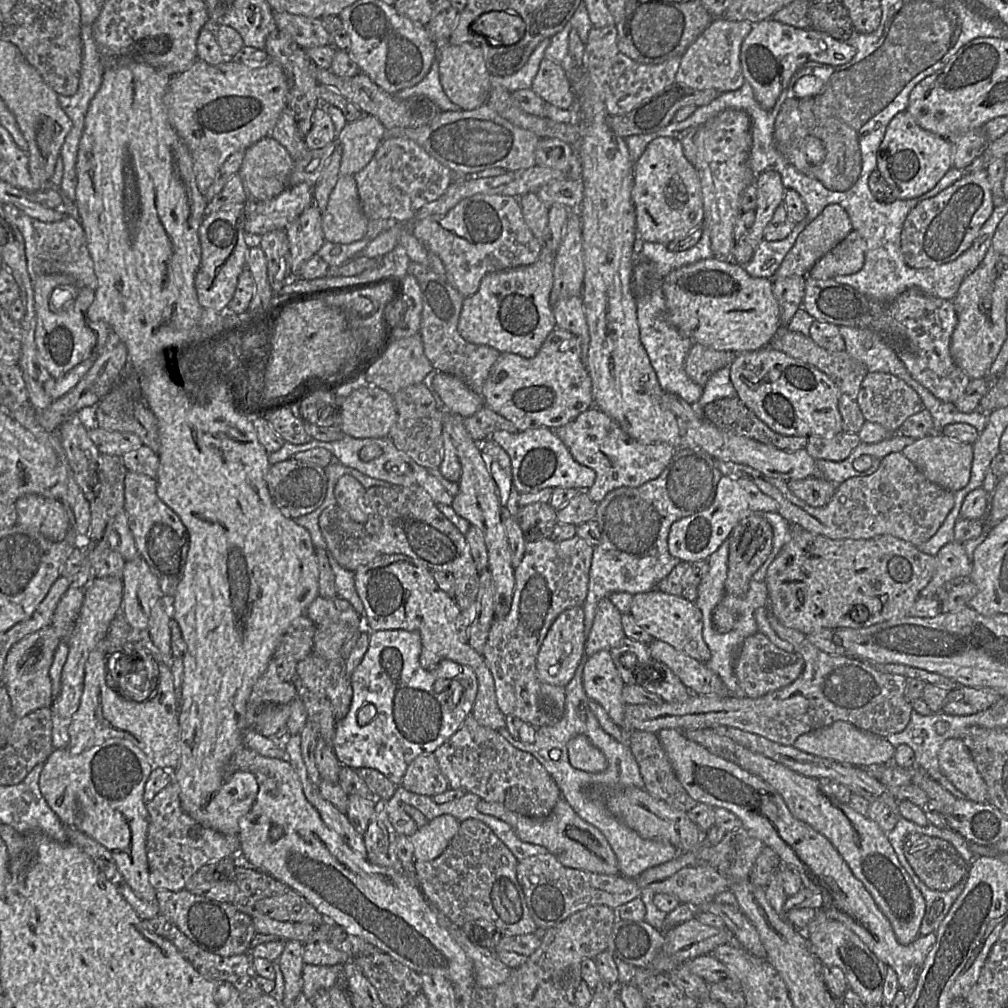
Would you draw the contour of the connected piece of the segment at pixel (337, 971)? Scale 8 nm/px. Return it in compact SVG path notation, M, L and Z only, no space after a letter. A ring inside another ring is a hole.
M308 965L303 967L303 993L307 999L312 999L320 990L329 990L340 984L343 978L343 966Z

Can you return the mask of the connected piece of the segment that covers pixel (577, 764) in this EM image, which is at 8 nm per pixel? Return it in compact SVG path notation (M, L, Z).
M583 734L571 738L567 749L569 762L576 769L599 773L607 767L605 755Z

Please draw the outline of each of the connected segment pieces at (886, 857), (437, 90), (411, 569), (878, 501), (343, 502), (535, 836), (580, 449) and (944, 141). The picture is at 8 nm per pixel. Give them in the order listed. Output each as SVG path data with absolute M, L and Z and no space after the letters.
M712 728L690 729L682 732L687 739L705 747L710 753L737 764L743 770L764 780L782 796L796 819L825 836L889 920L900 944L908 945L920 937L919 929L926 913L926 901L911 876L900 864L887 833L876 822L824 794L823 781L804 776L755 753L717 734Z
M435 60L426 76L415 86L398 91L396 97L409 99L414 96L425 96L443 111L467 111L454 104L445 94L439 79L438 61Z
M391 554L379 556L356 570L354 579L356 591L363 604L363 625L367 631L417 631L422 645L419 662L425 670L433 670L444 659L470 667L478 682L471 715L480 725L493 730L498 731L505 727L506 715L497 704L493 675L484 657L468 642L460 639L456 628L460 609L454 598L439 588L432 571L403 554Z
M902 452L891 453L880 462L879 468L869 476L854 477L839 484L830 501L821 507L812 507L797 498L788 488L788 482L765 476L758 470L741 463L717 460L724 476L751 480L764 494L777 502L777 512L791 525L833 540L870 539L881 535L891 535L915 546L934 536L955 504L954 493L929 481Z
M343 475L336 483L336 504L356 522L365 523L371 516L371 507L366 505L366 488L353 476Z
M561 793L552 812L541 819L520 815L508 810L500 803L482 799L478 802L477 808L482 813L508 823L522 841L545 847L565 867L599 874L620 874L617 858L605 836L595 826L577 815L569 803L561 797Z
M597 406L588 408L567 424L553 430L579 464L595 471L594 483L587 489L587 493L596 503L613 489L639 487L656 479L668 466L676 451L669 443L645 443L631 438Z
M907 110L896 114L877 152L877 169L896 199L917 198L936 186L952 168L953 147L948 138L920 126Z

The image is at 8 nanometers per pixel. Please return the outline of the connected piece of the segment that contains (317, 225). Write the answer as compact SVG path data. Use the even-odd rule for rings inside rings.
M312 204L284 230L289 241L292 277L301 277L303 265L326 242L322 230L322 210Z

